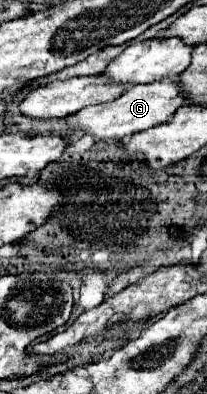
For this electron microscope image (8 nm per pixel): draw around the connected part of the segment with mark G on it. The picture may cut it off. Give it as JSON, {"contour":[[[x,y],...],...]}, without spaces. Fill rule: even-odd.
{"contour":[[[161,79],[145,85],[129,87],[121,97],[101,105],[89,105],[75,115],[67,117],[67,125],[71,131],[93,133],[99,141],[119,141],[123,137],[131,137],[137,131],[151,129],[155,125],[167,123],[173,113],[183,105],[181,89],[177,89],[177,79]]]}

